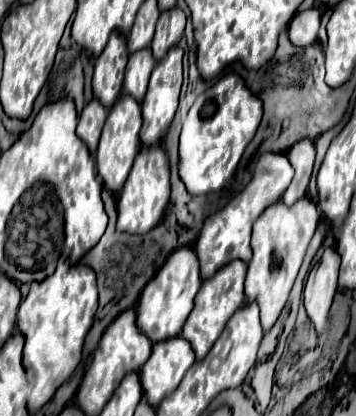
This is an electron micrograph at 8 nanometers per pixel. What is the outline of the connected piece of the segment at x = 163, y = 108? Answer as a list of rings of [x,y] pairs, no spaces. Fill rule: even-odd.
[[[173,47],[169,53],[155,65],[149,81],[147,95],[143,99],[143,127],[141,127],[141,143],[145,145],[155,145],[163,139],[167,133],[171,119],[177,111],[177,101],[179,101],[179,91],[181,91],[181,81],[183,81],[183,49]]]

